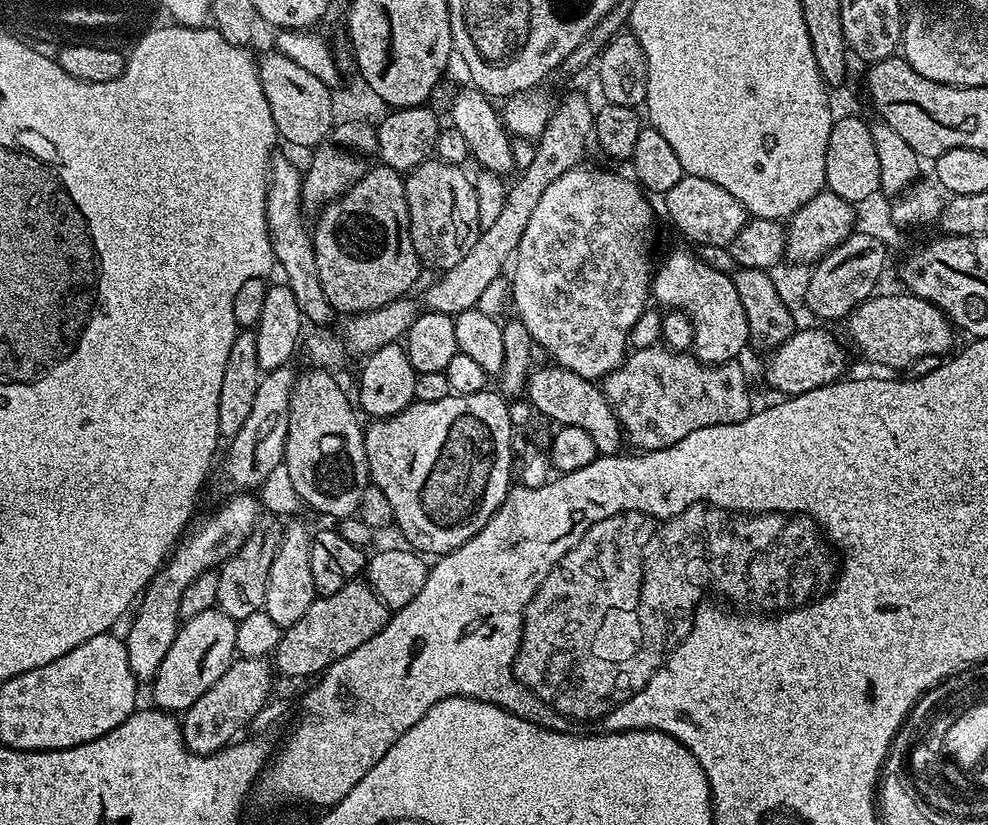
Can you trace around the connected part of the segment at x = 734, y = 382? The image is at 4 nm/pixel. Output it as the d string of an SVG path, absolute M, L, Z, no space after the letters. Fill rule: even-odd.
M667 346L635 349L620 367L615 368L602 381L604 392L612 403L612 409L620 419L621 429L630 445L637 444L637 449L653 452L659 448L669 448L674 442L682 442L686 434L702 430L702 426L718 426L742 422L752 415L754 405L748 393L748 380L739 368L739 363L703 364L695 355L687 351L674 352Z

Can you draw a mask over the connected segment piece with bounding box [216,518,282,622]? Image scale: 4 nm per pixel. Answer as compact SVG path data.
M257 520L250 538L246 538L240 549L218 569L216 607L221 608L232 620L245 620L250 618L250 614L263 609L266 602L266 581L270 578L270 565L274 562L274 554L278 554L282 535L281 521L276 520Z

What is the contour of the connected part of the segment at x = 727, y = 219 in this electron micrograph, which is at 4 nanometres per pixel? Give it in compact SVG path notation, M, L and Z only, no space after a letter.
M685 174L676 185L670 186L668 192L663 193L662 200L664 200L664 208L668 211L673 226L686 239L693 240L696 246L722 246L727 248L730 242L734 242L738 230L742 230L742 226L748 223L750 219L748 213L738 202L738 198L734 198L734 194L730 194L730 190L722 190L722 186L718 186L718 182L710 182L706 178L698 178L697 176Z

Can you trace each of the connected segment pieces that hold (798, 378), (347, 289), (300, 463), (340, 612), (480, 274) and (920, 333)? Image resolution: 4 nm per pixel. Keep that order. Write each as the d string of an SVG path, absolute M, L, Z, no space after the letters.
M827 327L804 328L793 331L786 342L767 353L768 361L764 364L764 380L776 392L784 392L785 397L797 396L827 384L834 384L845 375L844 367L848 364L848 356L844 348L827 332Z
M369 167L348 192L325 204L316 216L320 217L316 220L316 228L314 224L312 245L318 258L318 278L322 278L322 290L326 290L326 298L336 314L373 312L407 297L422 271L408 229L404 176L393 168L375 167Z
M317 367L311 371L299 373L292 382L282 468L307 507L309 504L328 516L355 517L362 490L370 483L361 417L331 371Z
M363 579L350 580L338 594L317 595L310 610L294 622L294 626L283 629L274 653L274 668L280 676L300 675L316 678L324 669L346 658L350 650L358 650L362 642L370 642L374 634L381 632L388 623L390 609L374 594L374 590Z
M572 92L566 95L557 107L553 107L542 134L536 139L536 150L528 166L519 180L511 183L507 189L506 203L495 223L481 231L466 258L458 262L457 266L441 271L437 275L440 277L425 290L423 307L427 311L441 312L454 318L458 313L475 308L481 303L480 298L515 255L517 246L521 244L522 233L526 230L543 191L551 182L583 161L581 159L594 131L595 109L582 93Z
M911 294L880 295L863 300L846 318L848 336L866 359L877 360L888 368L908 370L916 359L924 355L944 358L953 351L952 343L958 332L941 308Z

